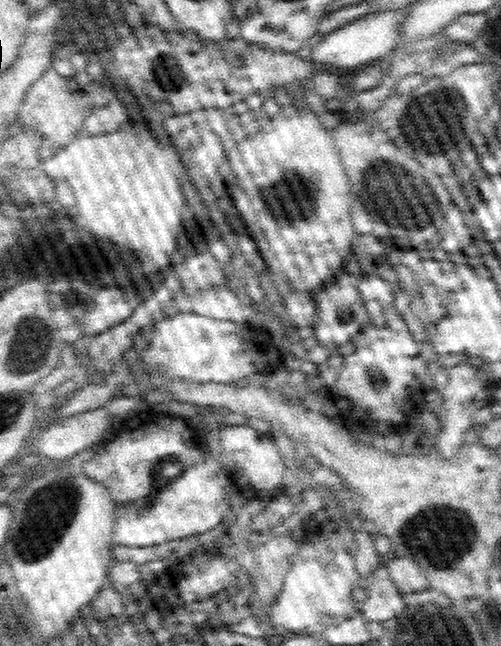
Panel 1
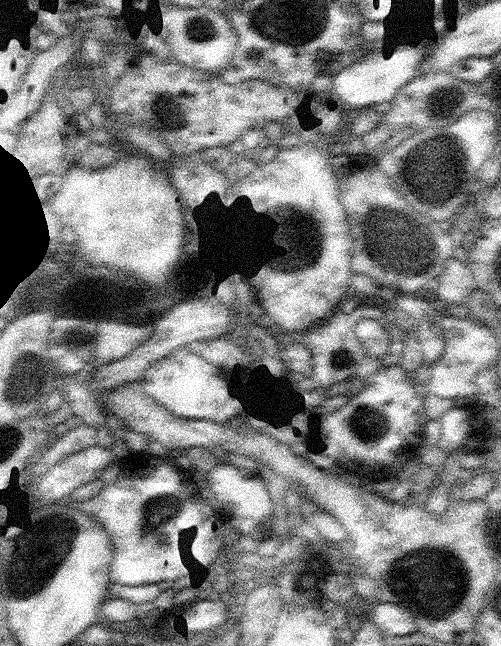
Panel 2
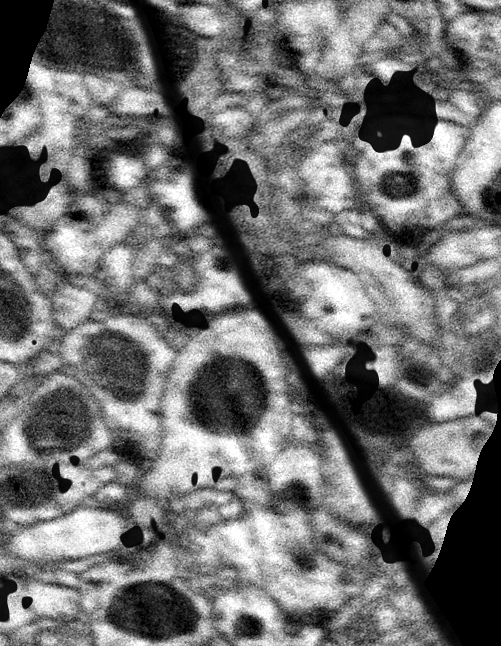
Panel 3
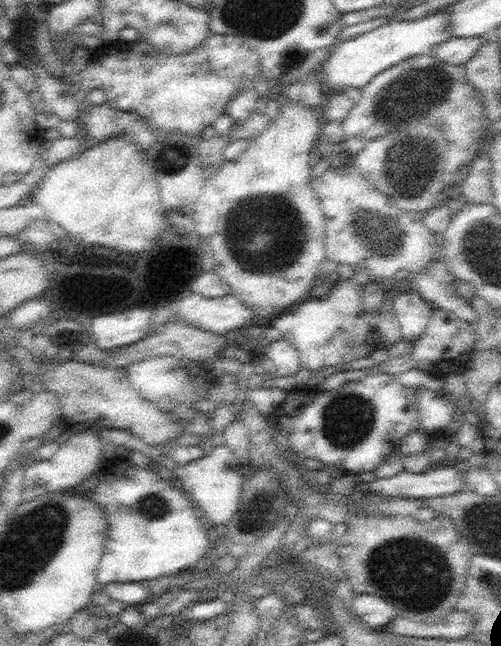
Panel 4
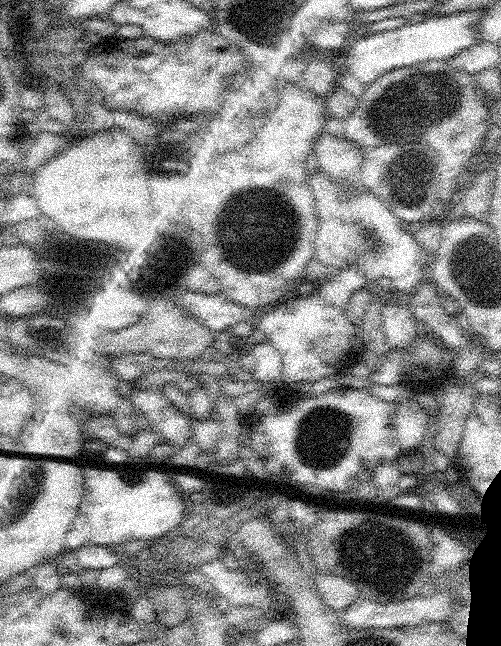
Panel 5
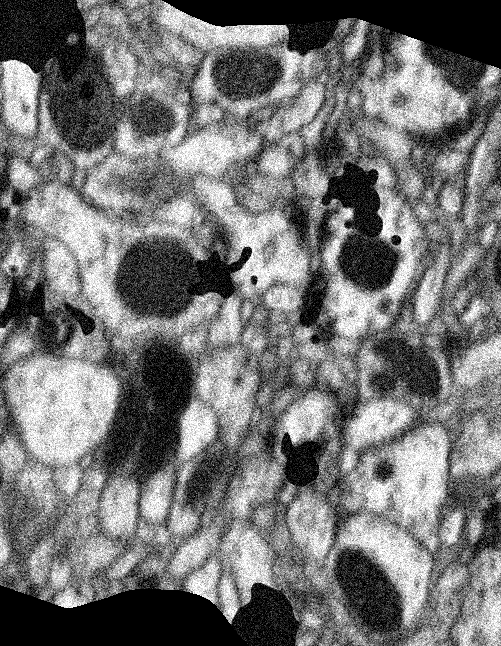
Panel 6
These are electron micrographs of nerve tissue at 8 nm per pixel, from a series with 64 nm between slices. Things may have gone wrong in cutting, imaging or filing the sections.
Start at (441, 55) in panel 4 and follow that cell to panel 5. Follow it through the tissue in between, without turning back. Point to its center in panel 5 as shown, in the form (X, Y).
(482, 57)

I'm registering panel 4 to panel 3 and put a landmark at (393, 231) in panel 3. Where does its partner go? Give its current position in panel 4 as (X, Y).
(137, 461)

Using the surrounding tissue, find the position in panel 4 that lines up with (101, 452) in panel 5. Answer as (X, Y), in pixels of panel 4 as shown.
(128, 460)

